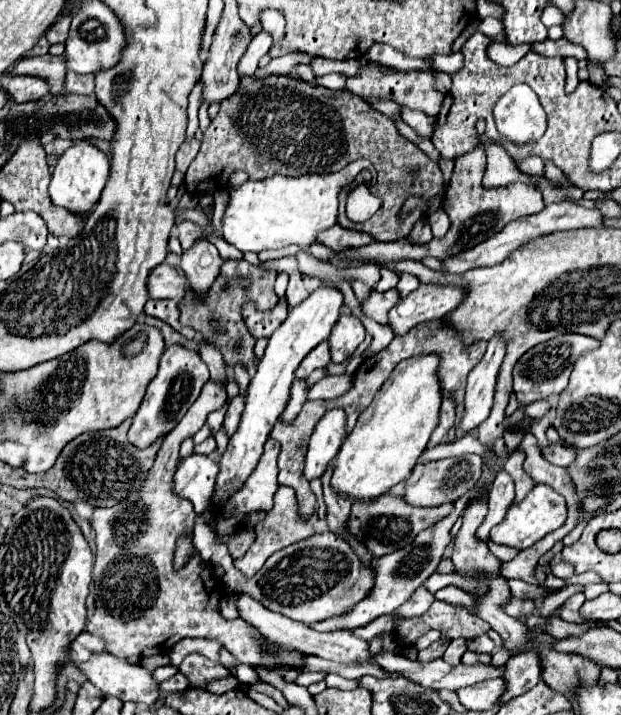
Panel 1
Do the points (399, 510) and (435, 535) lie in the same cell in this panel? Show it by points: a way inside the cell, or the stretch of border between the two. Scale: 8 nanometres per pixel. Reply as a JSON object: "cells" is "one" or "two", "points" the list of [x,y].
{"cells":"two","points":[[391,553],[400,548],[405,548],[414,541],[414,538],[420,532],[427,530],[436,522],[451,514],[453,503]]}

